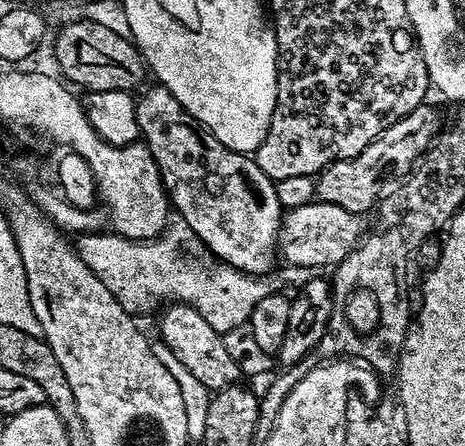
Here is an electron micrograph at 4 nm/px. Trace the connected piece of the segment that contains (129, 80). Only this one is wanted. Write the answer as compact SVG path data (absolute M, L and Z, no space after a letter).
M86 16L81 17L81 22L66 23L57 32L56 66L61 70L59 73L73 87L85 86L85 91L88 92L93 90L132 92L135 91L135 86L145 85L146 63L143 56L140 55L139 46L132 41L131 37L118 32L110 32L110 28L97 22L91 22Z

